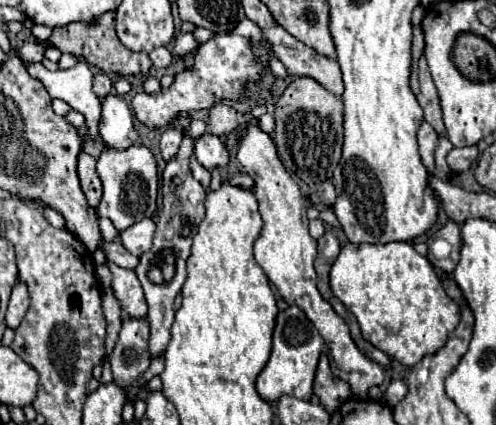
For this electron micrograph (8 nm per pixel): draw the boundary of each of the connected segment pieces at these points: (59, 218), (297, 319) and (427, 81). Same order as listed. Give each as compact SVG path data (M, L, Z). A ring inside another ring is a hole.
M43 205L43 215L45 215L45 219L53 225L53 227L65 227L65 219L63 219L63 215L61 213L57 213L55 209L51 209L51 207L47 207L47 205Z
M289 307L277 315L277 325L273 333L273 351L271 359L257 377L257 393L267 403L275 405L281 395L293 395L299 399L311 399L313 395L313 379L315 369L319 363L319 355L325 341L319 335L319 331L313 327L313 323L305 317L305 313L299 307Z
M419 59L419 85L421 85L421 93L417 95L417 101L421 105L421 109L425 111L425 121L437 131L437 135L445 135L445 125L441 119L441 105L439 105L439 95L435 89L435 83L431 79L429 67L425 63L425 59Z

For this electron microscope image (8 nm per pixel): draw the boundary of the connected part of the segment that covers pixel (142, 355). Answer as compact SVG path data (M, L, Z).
M127 317L123 321L119 341L111 355L113 379L119 385L127 387L127 391L131 389L133 381L149 369L151 357L147 341L149 341L149 321Z

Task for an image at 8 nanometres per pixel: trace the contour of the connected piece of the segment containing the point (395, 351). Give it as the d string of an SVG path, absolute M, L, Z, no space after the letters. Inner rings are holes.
M393 241L385 245L347 243L331 267L329 283L333 295L341 299L345 307L357 317L363 337L407 367L413 367L427 353L433 353L443 347L447 333L451 333L459 323L459 307L447 297L439 277L433 271L433 265L425 257L421 257L413 249L413 245L403 241Z

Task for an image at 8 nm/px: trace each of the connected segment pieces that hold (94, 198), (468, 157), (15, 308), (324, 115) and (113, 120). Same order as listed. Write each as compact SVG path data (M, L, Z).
M81 153L79 157L79 179L81 179L81 187L83 187L83 193L89 201L91 207L97 207L99 201L101 201L101 179L95 171L95 159L87 153Z
M473 145L473 147L453 147L447 155L447 163L449 167L455 171L455 173L463 173L471 167L471 163L477 159L479 155L479 149Z
M17 279L15 287L13 287L13 293L11 293L11 299L9 299L9 309L7 309L7 325L11 329L17 329L21 319L25 317L29 309L29 295L27 295L27 287L21 279Z
M311 77L293 79L275 109L275 145L283 165L299 173L307 185L317 185L331 179L333 169L341 159L343 145L343 101L331 95Z
M107 95L103 99L99 135L105 141L105 147L111 147L113 151L125 151L127 147L131 147L131 143L137 143L139 133L135 119L123 97Z

